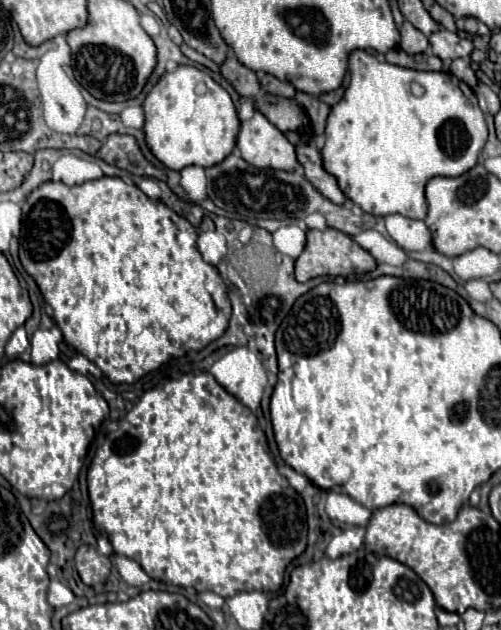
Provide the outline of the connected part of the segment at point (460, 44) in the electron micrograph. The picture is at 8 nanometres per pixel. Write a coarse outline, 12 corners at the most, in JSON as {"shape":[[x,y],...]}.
{"shape":[[445,28],[429,36],[441,60],[469,58],[473,42]]}

